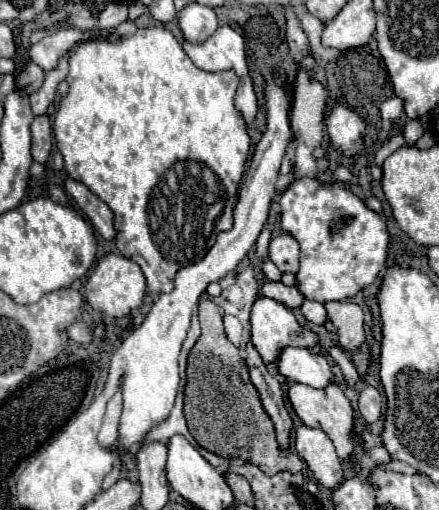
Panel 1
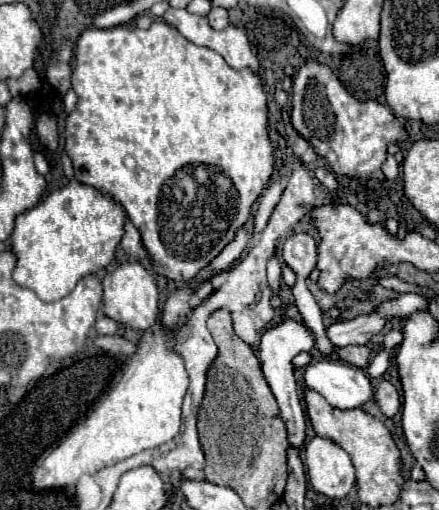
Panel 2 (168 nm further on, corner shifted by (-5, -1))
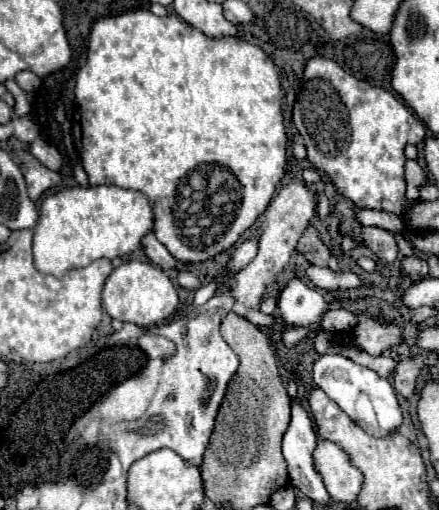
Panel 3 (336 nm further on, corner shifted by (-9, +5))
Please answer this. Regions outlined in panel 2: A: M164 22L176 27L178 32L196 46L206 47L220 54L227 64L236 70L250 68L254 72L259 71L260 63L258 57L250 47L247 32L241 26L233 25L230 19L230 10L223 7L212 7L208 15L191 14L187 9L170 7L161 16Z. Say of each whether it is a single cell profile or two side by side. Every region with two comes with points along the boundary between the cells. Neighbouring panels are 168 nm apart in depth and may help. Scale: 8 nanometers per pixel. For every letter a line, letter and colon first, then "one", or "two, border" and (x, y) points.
A: two, border (207, 15), (207, 22), (216, 29), (221, 29), (231, 24)

